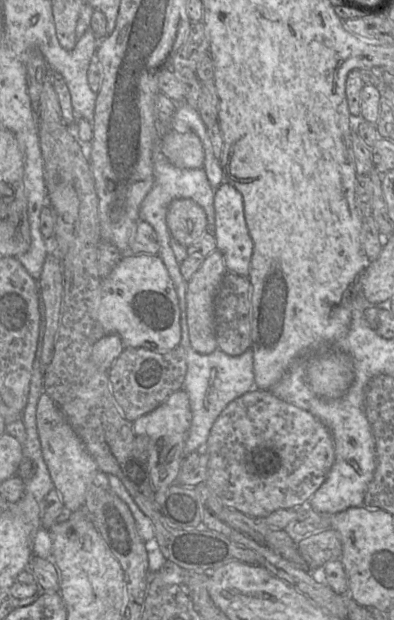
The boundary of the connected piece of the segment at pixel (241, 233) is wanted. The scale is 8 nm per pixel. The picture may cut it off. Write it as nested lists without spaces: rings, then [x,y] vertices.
[[[221,183],[215,189],[214,210],[214,236],[216,240],[216,248],[222,253],[227,270],[235,274],[248,277],[253,251],[253,242],[245,221],[243,198],[241,193],[230,183]]]

